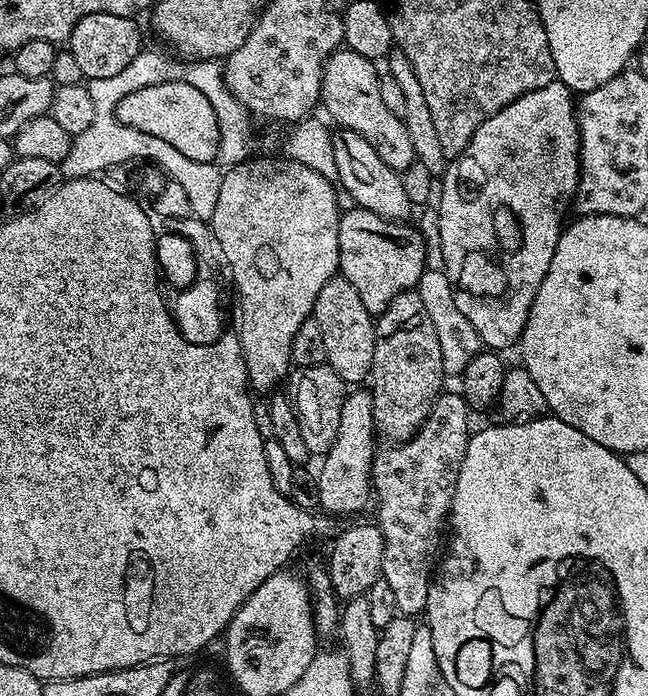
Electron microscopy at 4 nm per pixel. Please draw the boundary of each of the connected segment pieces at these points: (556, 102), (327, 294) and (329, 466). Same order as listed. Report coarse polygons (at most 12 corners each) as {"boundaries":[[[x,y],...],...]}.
{"boundaries":[[[551,80],[445,167],[440,256],[488,350],[519,341],[580,181]],[[339,274],[312,316],[326,363],[345,385],[363,385],[376,325],[358,290]],[[368,390],[342,402],[318,469],[320,508],[341,518],[373,495],[378,445]]]}

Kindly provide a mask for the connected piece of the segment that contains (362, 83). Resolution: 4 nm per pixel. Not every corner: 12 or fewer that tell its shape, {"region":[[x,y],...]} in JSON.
{"region":[[338,50],[324,64],[320,104],[362,134],[386,166],[417,163],[403,119],[386,110],[380,72]]}

